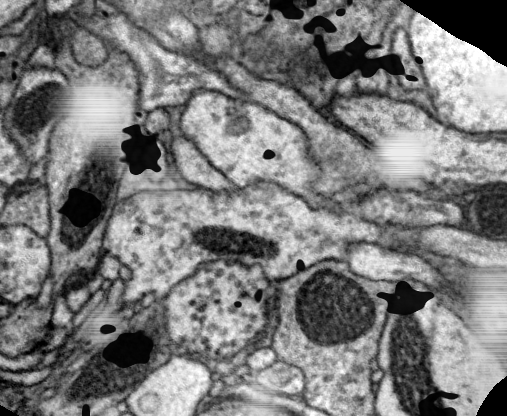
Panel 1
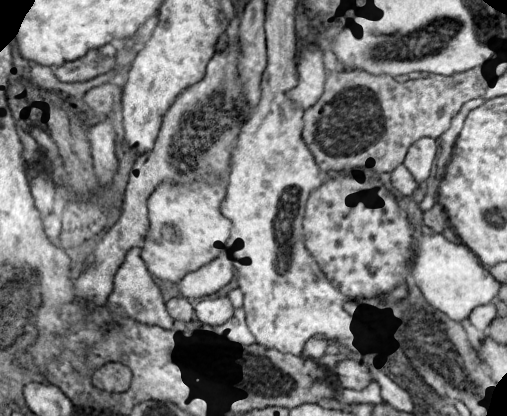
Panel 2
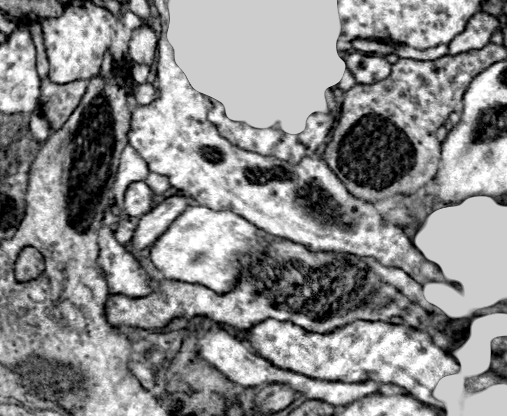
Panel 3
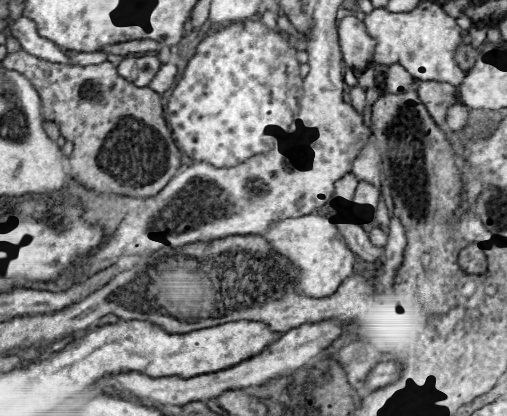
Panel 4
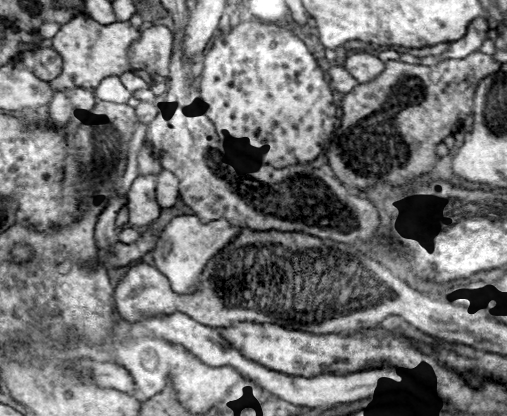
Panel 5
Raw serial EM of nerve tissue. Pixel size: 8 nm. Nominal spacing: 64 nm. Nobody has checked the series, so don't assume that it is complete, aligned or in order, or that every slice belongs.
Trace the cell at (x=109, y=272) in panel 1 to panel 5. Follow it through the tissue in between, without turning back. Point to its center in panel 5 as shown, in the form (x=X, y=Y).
(x=146, y=110)

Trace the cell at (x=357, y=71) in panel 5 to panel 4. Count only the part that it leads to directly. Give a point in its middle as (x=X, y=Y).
(x=141, y=71)

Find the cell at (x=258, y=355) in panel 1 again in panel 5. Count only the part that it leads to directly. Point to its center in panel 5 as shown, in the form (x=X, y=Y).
(x=342, y=81)

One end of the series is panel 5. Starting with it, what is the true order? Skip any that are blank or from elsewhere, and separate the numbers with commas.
5, 4, 3, 2, 1

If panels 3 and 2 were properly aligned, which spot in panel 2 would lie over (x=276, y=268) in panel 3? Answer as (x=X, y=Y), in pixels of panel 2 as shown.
(x=196, y=176)

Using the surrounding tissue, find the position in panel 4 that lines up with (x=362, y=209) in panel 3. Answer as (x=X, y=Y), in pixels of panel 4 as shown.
(x=151, y=209)

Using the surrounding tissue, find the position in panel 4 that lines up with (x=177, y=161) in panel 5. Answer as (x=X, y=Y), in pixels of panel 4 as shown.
(x=334, y=160)

